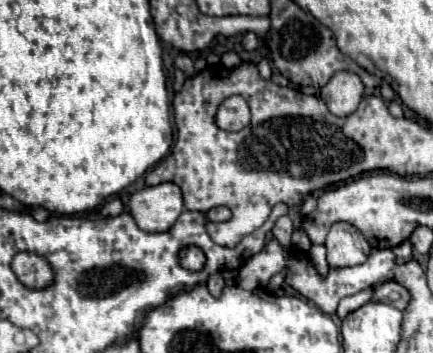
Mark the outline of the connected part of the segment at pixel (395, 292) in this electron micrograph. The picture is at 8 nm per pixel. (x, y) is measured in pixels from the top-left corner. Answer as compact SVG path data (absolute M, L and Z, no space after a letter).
M386 281L382 283L376 291L374 291L374 297L372 301L384 301L388 305L394 305L396 309L400 311L406 311L408 303L410 303L410 293L406 287L402 287L400 283L396 281Z

